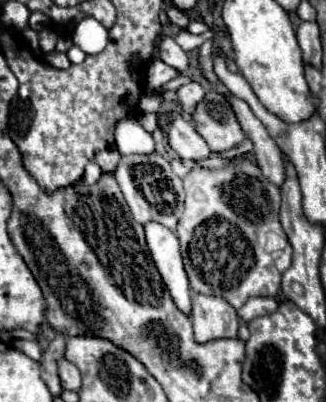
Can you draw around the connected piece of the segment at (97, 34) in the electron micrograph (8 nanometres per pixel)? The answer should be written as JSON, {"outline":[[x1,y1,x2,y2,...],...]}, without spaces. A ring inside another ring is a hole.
{"outline":[[85,17,73,31,73,43,81,47,87,55,97,55,107,45,107,29,93,17]]}

